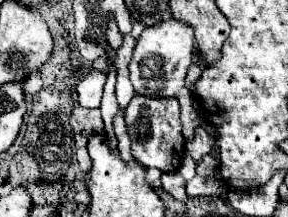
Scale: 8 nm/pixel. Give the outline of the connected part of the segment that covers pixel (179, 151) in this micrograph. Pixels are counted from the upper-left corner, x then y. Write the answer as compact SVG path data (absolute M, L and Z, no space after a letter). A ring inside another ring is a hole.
M135 95L127 107L125 121L131 137L131 153L141 165L157 167L163 173L171 173L179 167L185 153L185 139L181 133L177 99L153 99Z

